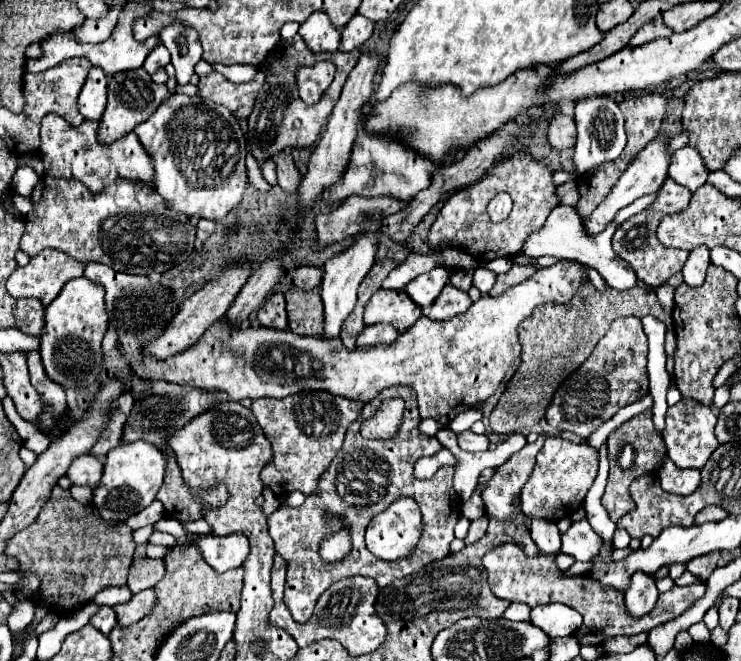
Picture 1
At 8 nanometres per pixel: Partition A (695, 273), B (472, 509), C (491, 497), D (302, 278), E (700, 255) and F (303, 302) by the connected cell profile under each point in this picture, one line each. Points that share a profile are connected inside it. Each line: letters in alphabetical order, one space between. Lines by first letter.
A E
B
C
D
F

